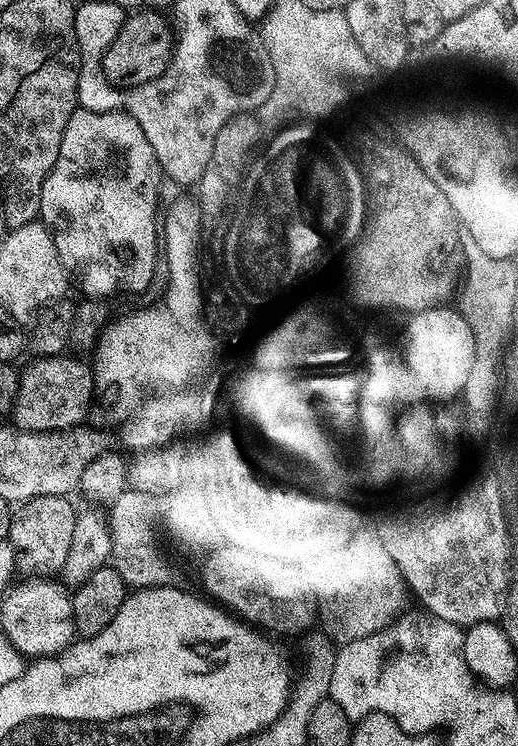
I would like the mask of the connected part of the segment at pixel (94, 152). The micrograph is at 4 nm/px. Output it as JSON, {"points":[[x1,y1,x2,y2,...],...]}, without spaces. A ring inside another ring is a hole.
{"points":[[77,107,76,111,72,113,70,122,66,122,66,130,62,134,62,146,58,150,58,158,54,162,46,182,42,182,39,219,51,229,54,246,58,250,65,269,69,273,75,274,77,272,80,275,80,280,84,283,85,290,88,291,85,293,89,297,108,298,108,295,116,287,133,288,134,291,140,292,143,288,151,286,152,275,156,272,156,256,158,260,158,212,156,216,156,203,160,200,160,180,162,181,162,173,158,158,154,154,154,146,150,146,150,142,146,142,146,134,142,134,142,126,138,126,138,122,133,116,129,116,123,110,95,112,82,107]]}

